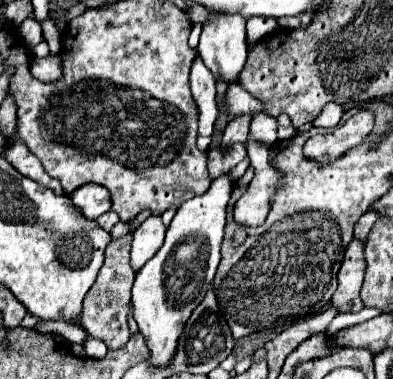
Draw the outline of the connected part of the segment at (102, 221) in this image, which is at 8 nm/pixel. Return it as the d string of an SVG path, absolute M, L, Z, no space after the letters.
M109 210L107 213L101 215L96 221L104 230L110 231L111 228L120 221L120 218L116 212Z

